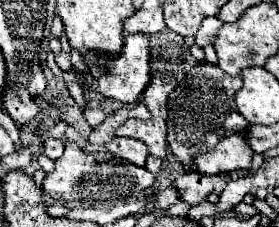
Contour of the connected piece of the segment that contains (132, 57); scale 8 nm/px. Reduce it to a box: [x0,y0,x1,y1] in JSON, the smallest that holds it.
[71,35,151,103]

